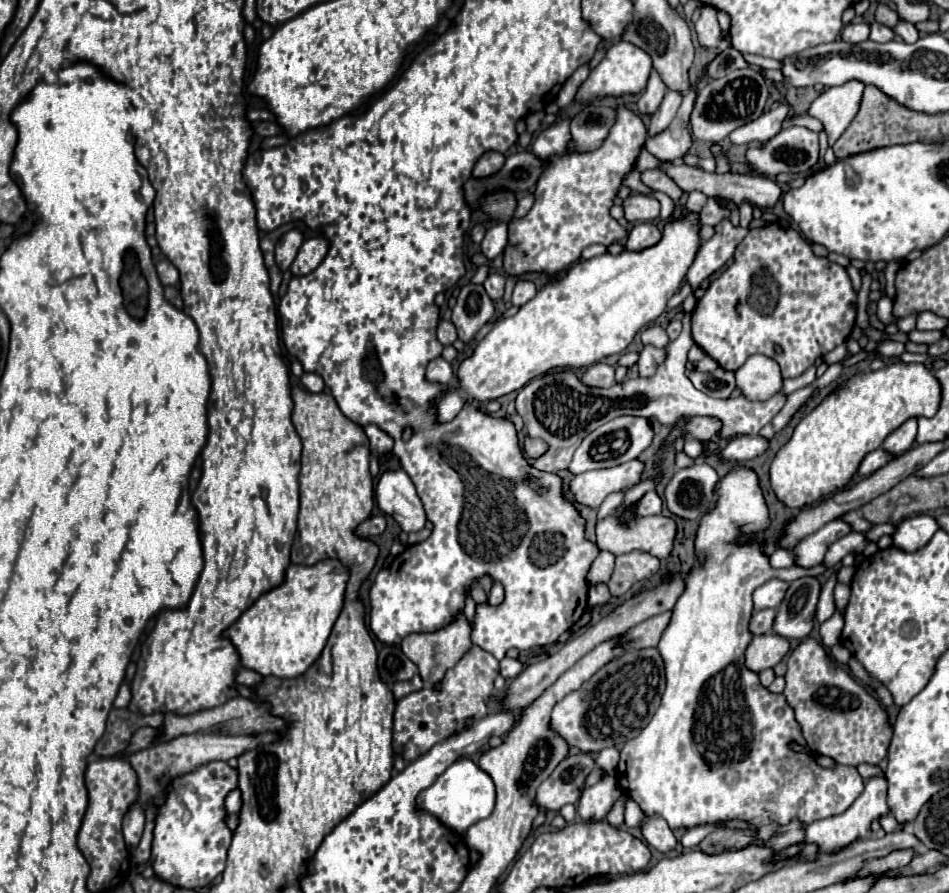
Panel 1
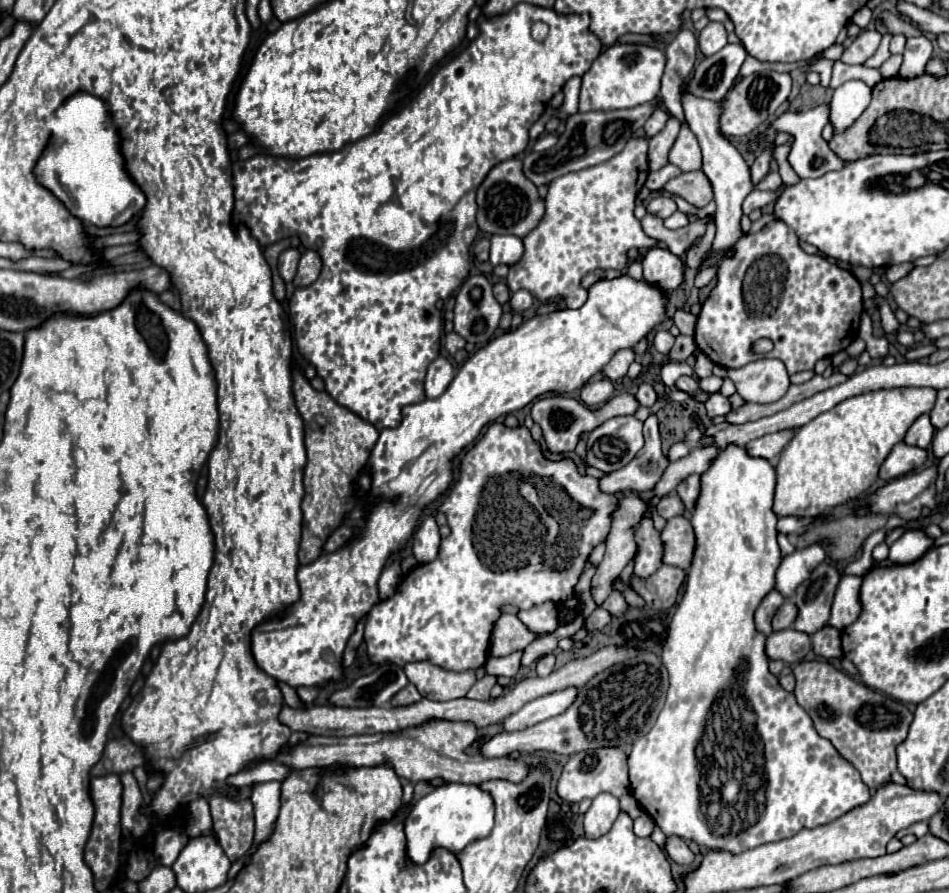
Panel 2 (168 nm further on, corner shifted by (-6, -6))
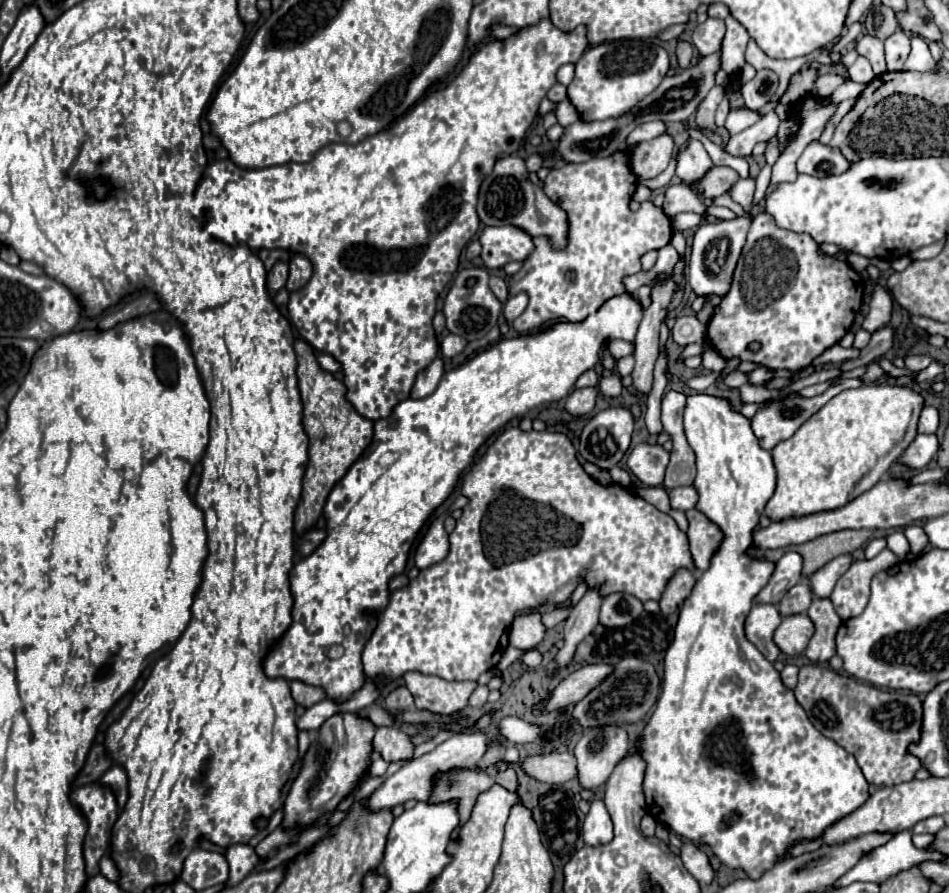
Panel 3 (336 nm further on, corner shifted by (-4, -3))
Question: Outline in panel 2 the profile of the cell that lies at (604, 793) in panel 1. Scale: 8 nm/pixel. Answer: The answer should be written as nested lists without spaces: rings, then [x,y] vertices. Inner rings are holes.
[[[599,794],[593,798],[591,808],[584,814],[583,829],[587,838],[601,838],[607,834],[619,814],[619,802],[611,794]]]

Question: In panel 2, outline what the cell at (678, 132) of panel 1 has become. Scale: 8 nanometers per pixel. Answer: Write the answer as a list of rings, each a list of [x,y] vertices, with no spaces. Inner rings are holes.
[[[689,126],[681,128],[681,132],[669,152],[669,162],[679,166],[681,172],[701,170],[701,148],[699,148],[695,134],[689,130]]]

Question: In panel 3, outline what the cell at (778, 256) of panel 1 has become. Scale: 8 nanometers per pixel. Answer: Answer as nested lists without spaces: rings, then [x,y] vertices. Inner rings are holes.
[[[759,213],[753,217],[747,243],[733,273],[731,289],[713,309],[713,317],[707,323],[707,345],[723,359],[751,361],[769,369],[801,371],[825,349],[839,343],[851,329],[863,301],[863,289],[865,283],[861,275],[853,271],[847,261],[821,253],[819,245],[809,239],[809,235],[785,231],[775,225],[775,219],[769,213]],[[751,341],[759,341],[763,345],[759,353],[751,353],[747,349]]]

